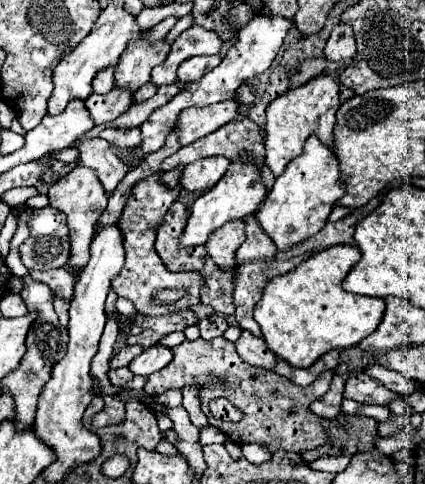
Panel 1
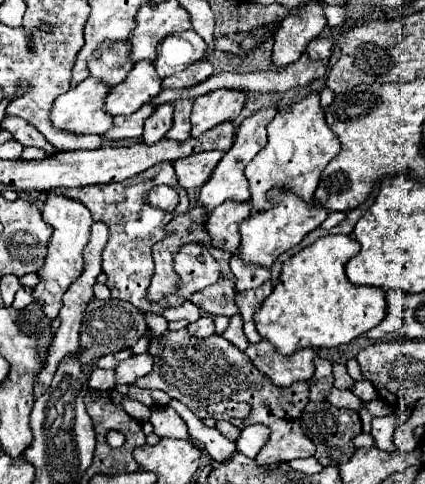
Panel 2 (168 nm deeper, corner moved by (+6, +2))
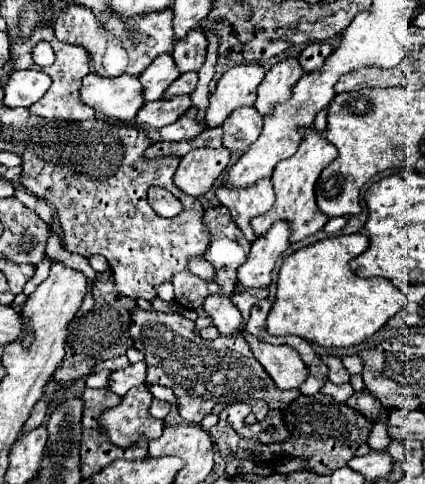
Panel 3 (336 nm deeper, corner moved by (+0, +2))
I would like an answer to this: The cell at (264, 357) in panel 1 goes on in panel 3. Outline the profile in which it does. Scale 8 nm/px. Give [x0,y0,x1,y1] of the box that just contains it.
[204,297,242,335]

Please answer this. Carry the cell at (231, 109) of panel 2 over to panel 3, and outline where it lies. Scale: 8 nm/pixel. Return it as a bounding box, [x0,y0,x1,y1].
[204,65,266,127]

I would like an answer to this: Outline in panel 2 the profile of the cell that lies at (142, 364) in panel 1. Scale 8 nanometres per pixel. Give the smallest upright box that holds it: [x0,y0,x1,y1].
[114,353,152,385]

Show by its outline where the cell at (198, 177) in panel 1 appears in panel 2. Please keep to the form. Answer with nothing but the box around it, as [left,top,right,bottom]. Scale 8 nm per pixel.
[174,151,224,189]

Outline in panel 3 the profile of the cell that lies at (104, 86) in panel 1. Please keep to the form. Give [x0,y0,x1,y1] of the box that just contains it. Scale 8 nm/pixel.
[54,3,174,77]

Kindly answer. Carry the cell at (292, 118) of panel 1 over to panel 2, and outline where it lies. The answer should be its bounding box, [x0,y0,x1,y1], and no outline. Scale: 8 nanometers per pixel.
[246,93,340,211]

